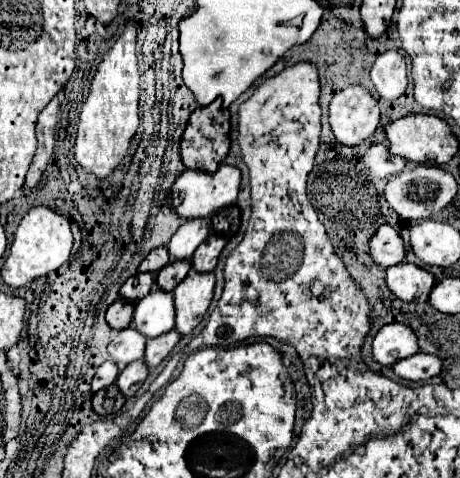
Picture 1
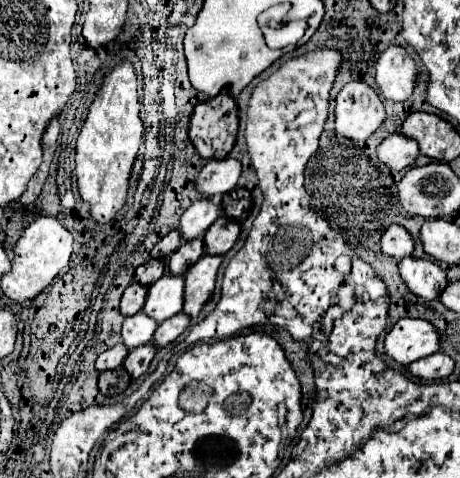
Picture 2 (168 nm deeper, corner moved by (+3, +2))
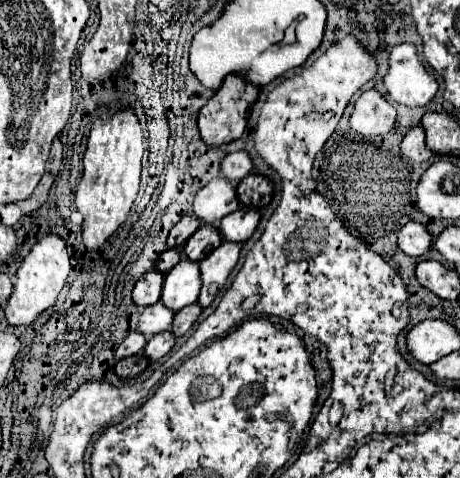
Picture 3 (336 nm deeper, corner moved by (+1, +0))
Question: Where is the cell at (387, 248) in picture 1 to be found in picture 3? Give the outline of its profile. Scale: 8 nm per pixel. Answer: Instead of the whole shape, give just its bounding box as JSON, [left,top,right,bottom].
[398,222,430,256]

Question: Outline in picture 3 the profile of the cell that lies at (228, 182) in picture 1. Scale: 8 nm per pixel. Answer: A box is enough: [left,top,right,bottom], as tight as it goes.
[220,150,252,182]

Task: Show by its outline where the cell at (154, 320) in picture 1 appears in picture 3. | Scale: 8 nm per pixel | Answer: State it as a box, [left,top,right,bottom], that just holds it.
[160,256,200,312]

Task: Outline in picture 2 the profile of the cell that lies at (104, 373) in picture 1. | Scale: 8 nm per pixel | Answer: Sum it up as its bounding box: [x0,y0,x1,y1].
[96,344,128,372]

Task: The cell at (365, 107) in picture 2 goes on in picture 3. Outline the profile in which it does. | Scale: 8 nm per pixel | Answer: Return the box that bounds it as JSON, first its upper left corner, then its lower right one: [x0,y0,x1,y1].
[350,90,396,136]

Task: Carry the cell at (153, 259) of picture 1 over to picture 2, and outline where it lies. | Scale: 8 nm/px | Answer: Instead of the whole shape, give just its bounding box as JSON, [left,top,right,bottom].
[152,230,180,258]

